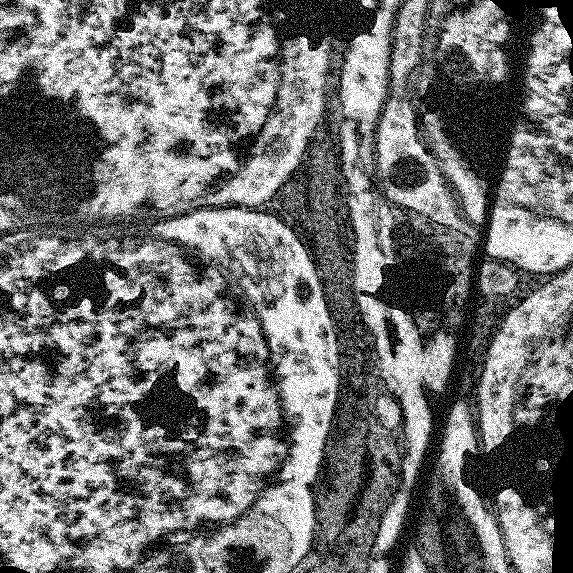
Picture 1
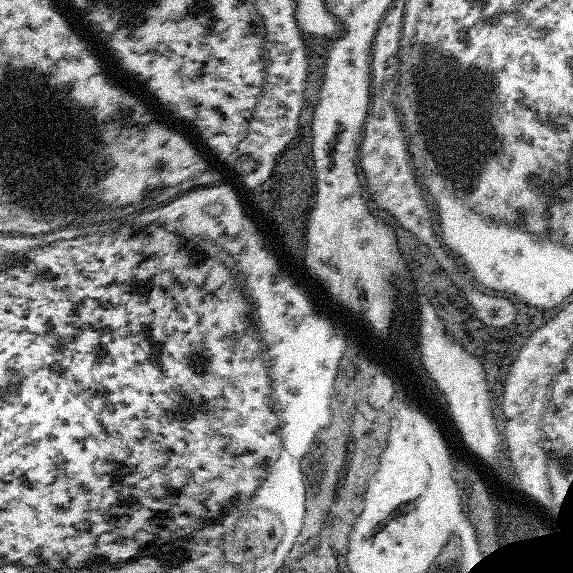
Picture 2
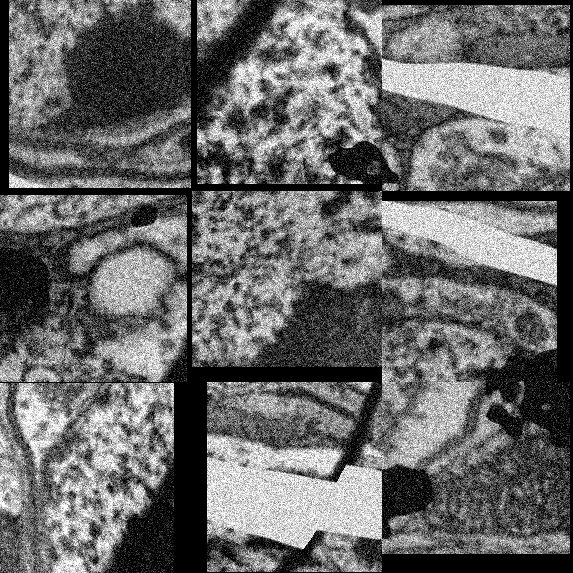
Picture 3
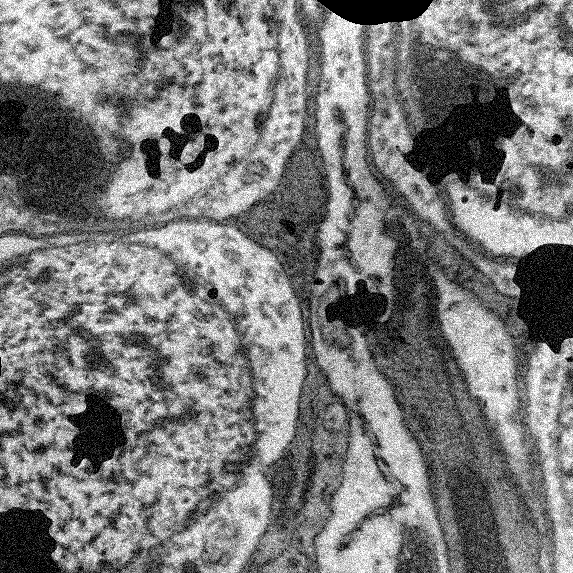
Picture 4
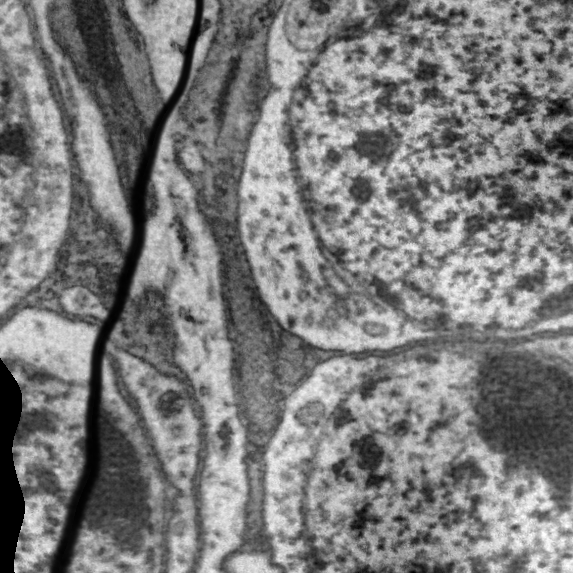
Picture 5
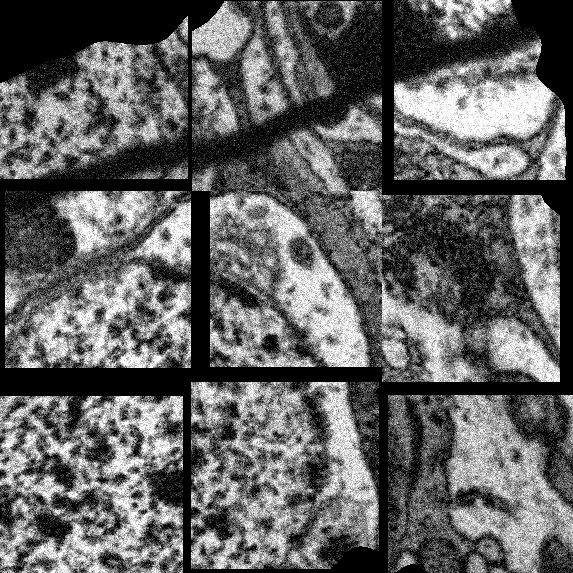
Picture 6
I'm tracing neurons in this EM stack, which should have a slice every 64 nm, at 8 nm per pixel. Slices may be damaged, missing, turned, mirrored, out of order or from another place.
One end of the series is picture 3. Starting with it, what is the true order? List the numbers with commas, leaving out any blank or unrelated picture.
3, 6, 1, 5, 2, 4

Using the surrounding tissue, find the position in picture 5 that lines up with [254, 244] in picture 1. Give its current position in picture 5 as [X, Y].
[332, 319]

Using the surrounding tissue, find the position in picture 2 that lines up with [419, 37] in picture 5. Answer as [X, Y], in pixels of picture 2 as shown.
[131, 511]

